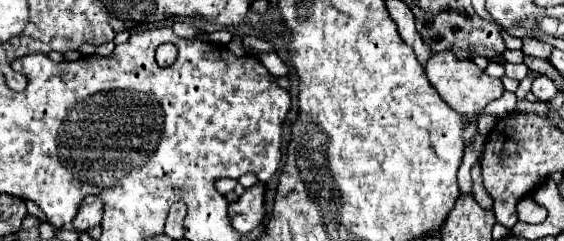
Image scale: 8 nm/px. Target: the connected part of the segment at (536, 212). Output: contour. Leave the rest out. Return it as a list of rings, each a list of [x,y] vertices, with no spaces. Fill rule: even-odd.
[[[524,197],[526,199],[518,202],[516,209],[518,212],[518,220],[529,224],[538,224],[546,220],[546,208],[537,204],[532,198]]]

